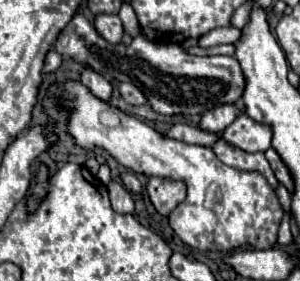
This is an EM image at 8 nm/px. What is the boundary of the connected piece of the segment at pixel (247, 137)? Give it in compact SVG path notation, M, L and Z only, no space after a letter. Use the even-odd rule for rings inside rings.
M245 113L237 115L221 137L229 145L247 153L267 151L271 147L271 129L267 129L267 125L255 125L255 121L251 121Z

